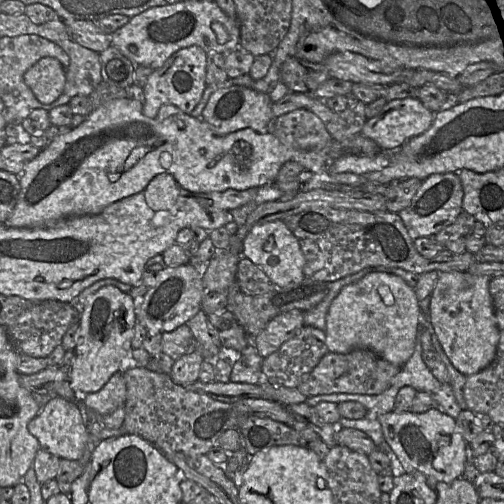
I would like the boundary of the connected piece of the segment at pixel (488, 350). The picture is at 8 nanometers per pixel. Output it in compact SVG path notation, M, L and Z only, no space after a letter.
M467 271L440 272L434 290L430 295L428 324L432 324L434 333L453 366L465 376L476 374L487 368L497 354L500 332L490 293L491 279Z

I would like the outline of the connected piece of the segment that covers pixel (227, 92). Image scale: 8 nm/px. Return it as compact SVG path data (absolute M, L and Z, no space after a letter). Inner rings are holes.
M230 86L218 89L211 94L201 119L219 136L244 128L251 128L258 133L266 133L270 132L270 125L275 119L272 105L273 102L265 93L244 86Z

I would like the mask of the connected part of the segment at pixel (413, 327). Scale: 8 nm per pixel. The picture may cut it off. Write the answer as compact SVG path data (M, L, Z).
M371 272L342 288L326 315L325 343L329 352L346 354L367 349L386 361L403 366L412 356L422 328L420 301L401 277Z

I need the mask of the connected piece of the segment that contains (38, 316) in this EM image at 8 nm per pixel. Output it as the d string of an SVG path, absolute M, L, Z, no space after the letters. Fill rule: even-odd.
M59 301L37 302L21 313L6 327L8 336L20 354L32 357L48 357L54 348L62 343L62 338L72 323L79 319L80 312L73 303Z

